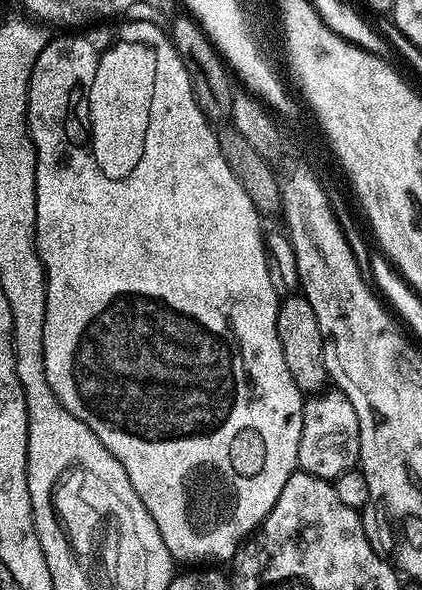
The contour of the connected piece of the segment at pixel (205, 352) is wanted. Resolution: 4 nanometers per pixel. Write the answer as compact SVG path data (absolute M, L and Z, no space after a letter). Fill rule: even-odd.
M136 20L115 22L113 25L94 25L89 29L79 30L77 33L62 33L59 39L51 38L40 54L36 57L36 65L32 69L30 85L26 88L28 93L28 105L26 106L26 123L30 126L30 136L34 142L34 148L38 154L36 161L36 225L34 226L34 244L38 246L38 256L42 267L46 271L46 312L44 313L44 369L48 377L48 385L52 385L52 393L100 441L104 441L104 449L124 465L124 473L128 473L128 481L132 489L136 489L136 497L144 501L144 509L148 509L150 522L160 529L160 537L164 537L164 545L168 549L171 560L186 563L182 565L202 565L205 559L211 559L211 564L222 565L225 561L233 560L238 548L258 530L258 527L268 517L272 505L276 505L276 497L280 497L280 489L299 470L298 450L300 449L300 433L302 432L302 405L304 392L298 388L292 373L288 373L288 361L284 361L284 349L280 345L280 333L278 332L278 308L280 306L280 294L274 288L274 279L270 276L270 263L266 260L266 243L262 240L263 216L252 203L252 197L244 193L244 185L236 181L236 173L228 169L228 161L224 161L224 153L220 153L220 141L218 132L207 119L206 112L200 109L200 105L194 96L192 81L188 77L188 69L184 69L184 61L176 53L170 36L161 26Z

